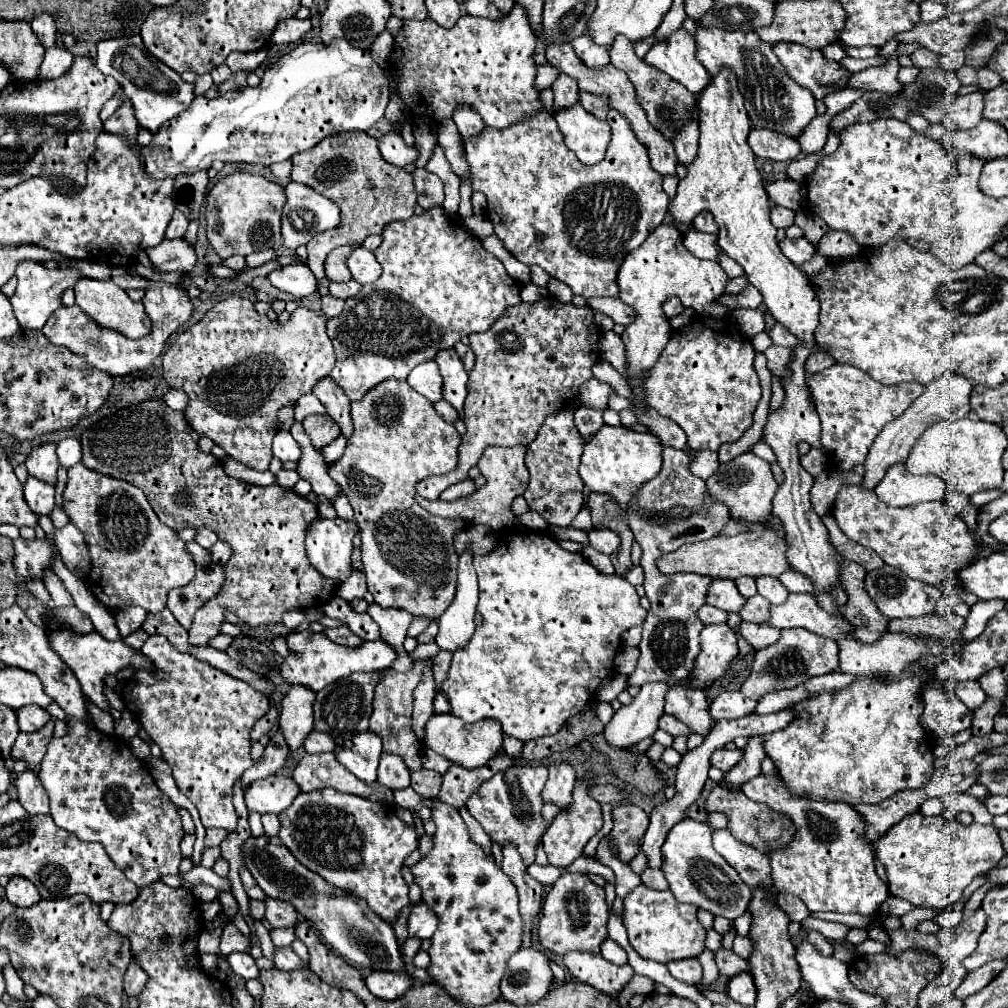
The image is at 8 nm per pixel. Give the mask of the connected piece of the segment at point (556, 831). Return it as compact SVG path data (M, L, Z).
M577 780L575 782L575 790L573 790L573 806L569 810L563 810L555 816L553 824L547 828L545 836L543 836L543 850L547 854L547 860L551 866L557 868L567 868L575 858L579 858L583 854L585 844L589 842L589 838L593 838L601 826L603 826L603 816L601 816L601 806L599 802L591 800L587 790L593 784L587 780Z

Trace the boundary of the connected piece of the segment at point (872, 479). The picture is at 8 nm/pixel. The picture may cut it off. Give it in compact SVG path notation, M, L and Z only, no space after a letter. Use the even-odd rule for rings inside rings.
M943 374L941 378L937 378L935 382L929 382L925 386L925 392L909 406L907 412L903 412L899 418L895 418L893 422L889 422L879 436L875 438L867 460L865 460L865 480L863 480L863 488L873 490L879 480L883 478L883 474L887 472L889 466L897 464L897 462L905 462L915 440L923 434L925 428L929 428L935 422L943 422L943 420L961 420L963 416L969 414L971 406L969 406L969 394L975 382L967 380L963 374Z

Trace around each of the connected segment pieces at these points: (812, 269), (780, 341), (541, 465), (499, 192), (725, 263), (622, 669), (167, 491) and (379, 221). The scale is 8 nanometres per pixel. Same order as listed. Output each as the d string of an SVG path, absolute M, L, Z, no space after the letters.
M816 251L813 259L801 265L800 269L805 275L813 276L813 274L817 274L817 272L819 272L825 264L827 264L826 259L822 257L818 251Z
M775 324L771 330L767 330L767 336L773 340L773 344L777 344L777 346L785 346L785 348L793 348L797 342L795 340L791 340L791 336L789 336L789 332L783 328L783 326L779 326L779 324Z
M573 410L551 414L543 422L537 438L527 448L529 452L525 464L531 472L531 482L523 492L523 498L527 500L529 510L541 514L551 526L569 528L583 504L583 482L577 474L579 458L583 452L583 438L573 424Z
M609 108L606 120L611 128L611 142L605 160L595 166L583 166L575 154L563 146L563 134L559 134L559 126L549 112L539 112L505 130L485 128L479 138L465 142L473 190L487 196L487 216L491 214L495 234L505 242L507 252L527 266L541 266L551 278L565 282L573 294L583 298L619 294L615 278L625 254L645 242L665 218L669 204L663 180L651 168L647 148L637 140L627 118Z
M723 251L719 255L720 266L725 270L726 274L730 279L742 276L744 274L743 269L737 262L729 258Z
M623 646L621 652L619 652L617 658L615 658L615 668L617 668L617 672L629 676L629 674L635 670L635 666L637 666L637 658L639 658L639 650L637 650L637 648Z
M161 398L123 408L117 414L99 420L81 436L83 464L95 472L127 480L141 488L165 526L173 530L205 526L213 530L219 540L227 542L233 548L233 556L223 566L223 590L219 590L219 594L211 598L211 602L195 612L189 630L189 644L207 646L207 642L219 634L225 612L233 612L251 626L259 626L265 622L281 622L281 616L287 610L309 610L325 606L325 602L335 596L335 582L327 582L327 578L323 578L305 556L305 532L307 526L319 516L317 506L297 492L281 488L277 484L261 488L229 478L223 472L221 462L213 454L201 452L197 448L197 442L199 434L195 434L195 430L187 426L183 412L171 410Z
M343 132L343 134L327 136L315 148L295 154L291 162L293 162L293 170L291 170L293 182L317 190L319 194L333 200L341 208L341 224L333 230L315 236L307 244L307 252L309 252L307 266L311 268L311 272L319 282L325 280L323 262L331 250L345 244L361 246L367 236L381 234L389 222L407 220L413 216L417 194L415 194L411 172L389 166L379 154L377 140L367 134L357 136L353 132Z

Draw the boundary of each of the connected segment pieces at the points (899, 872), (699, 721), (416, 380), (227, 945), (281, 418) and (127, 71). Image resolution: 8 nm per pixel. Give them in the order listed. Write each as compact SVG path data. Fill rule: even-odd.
M907 814L875 842L875 858L885 866L889 892L915 906L945 910L955 904L975 876L995 868L1005 856L997 828L985 824L963 826L941 816Z
M683 680L667 690L665 712L673 714L681 722L685 722L691 732L709 734L713 728L713 718L709 714L709 702L705 692L691 686L691 680Z
M433 360L423 362L415 366L407 378L409 386L415 388L419 394L429 398L433 404L443 400L443 378L439 374L439 368Z
M227 922L227 926L221 932L221 952L229 956L231 952L247 952L249 938L239 932L239 928L233 922Z
M289 403L279 410L277 414L277 428L278 430L289 431L291 424L294 422L295 403Z
M141 36L111 38L111 40L97 42L97 58L95 58L97 68L103 74L113 76L121 84L125 96L133 104L139 126L143 126L155 134L157 126L161 126L169 118L173 118L189 108L191 102L195 100L195 94L193 94L193 84L183 82L175 70L171 70L163 62L155 60L149 52L147 52L147 66L141 66L143 62L145 62L145 46L141 42Z

